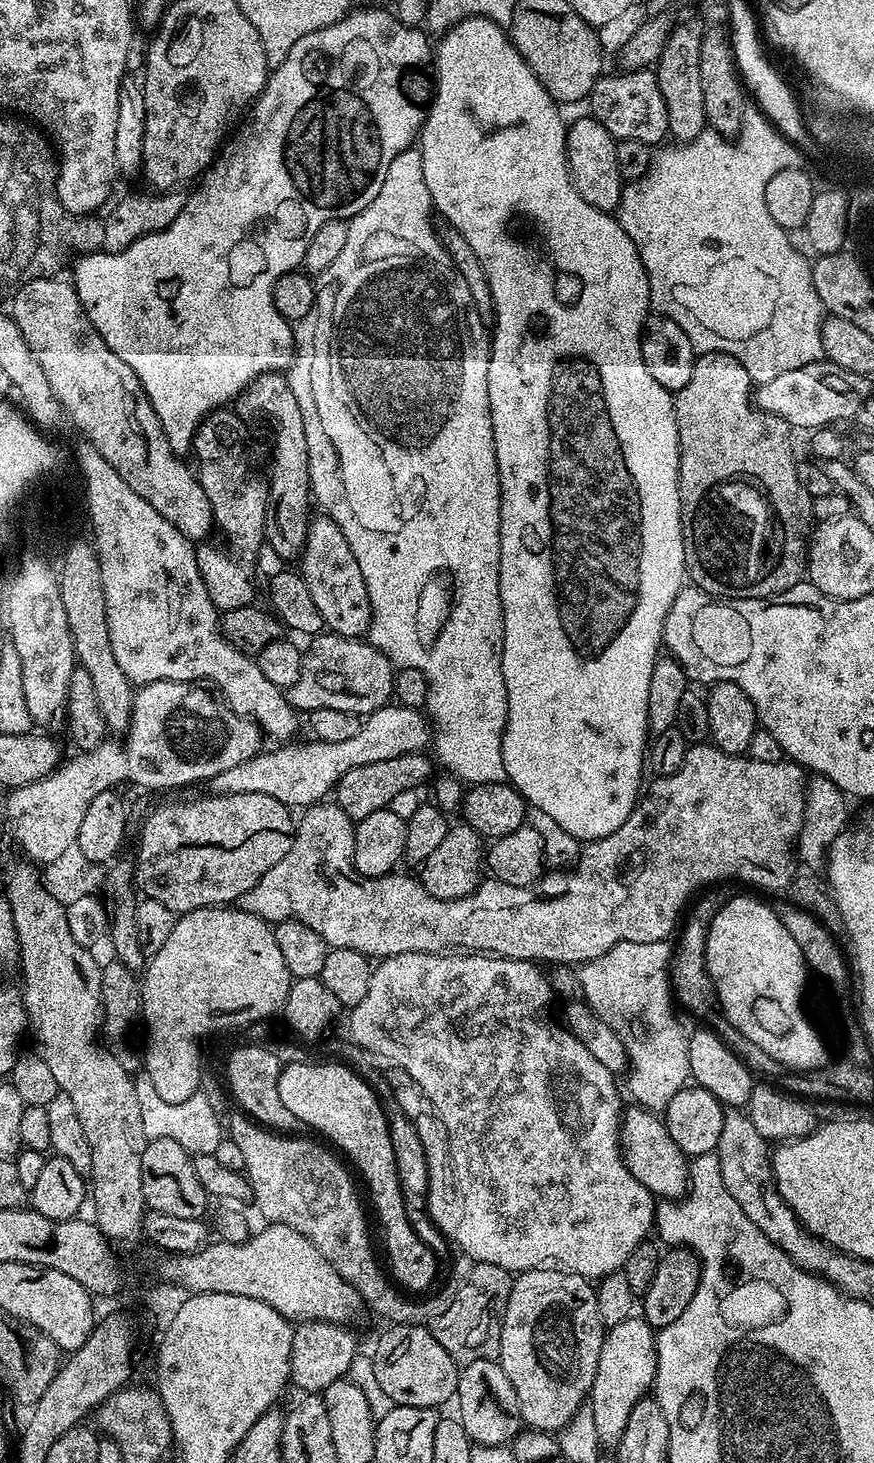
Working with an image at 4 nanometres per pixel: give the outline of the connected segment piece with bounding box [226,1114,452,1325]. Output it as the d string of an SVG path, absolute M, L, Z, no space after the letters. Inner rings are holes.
M239 1115L229 1120L227 1117L226 1132L242 1150L243 1174L251 1188L251 1199L256 1200L256 1208L265 1216L268 1224L285 1224L314 1242L318 1254L322 1254L322 1258L326 1258L326 1262L338 1270L342 1279L355 1288L367 1307L369 1304L378 1315L385 1316L389 1325L423 1325L450 1306L452 1297L448 1294L432 1296L419 1304L416 1301L419 1299L409 1298L398 1291L382 1264L380 1269L368 1245L368 1224L364 1221L364 1208L356 1193L357 1181L351 1171L348 1173L344 1169L345 1161L331 1147L323 1143L315 1144L312 1140L292 1140L296 1138L277 1134L247 1115Z

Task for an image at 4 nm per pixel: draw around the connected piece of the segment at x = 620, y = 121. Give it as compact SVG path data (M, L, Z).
M632 70L627 74L620 74L624 76L612 76L603 81L602 89L604 88L604 96L599 96L599 94L593 95L590 100L590 105L592 104L592 109L590 109L590 115L593 120L597 120L602 126L606 126L606 130L612 135L612 139L617 140L633 140L634 142L646 142L647 144L656 146L661 143L660 139L665 139L668 136L668 119L666 118L666 102L662 102L662 90L658 90L658 82L656 81L655 71L652 70Z

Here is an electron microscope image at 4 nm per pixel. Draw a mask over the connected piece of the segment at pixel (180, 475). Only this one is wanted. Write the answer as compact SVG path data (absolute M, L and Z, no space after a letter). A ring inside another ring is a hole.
M59 275L43 276L37 280L26 282L16 289L11 297L10 315L22 330L34 358L38 358L38 366L46 370L46 378L50 382L50 390L58 398L58 402L63 406L67 419L76 423L76 428L81 432L83 439L87 443L93 444L122 474L122 482L134 490L134 494L139 494L141 498L146 498L166 522L170 522L193 542L204 542L208 536L214 532L212 522L212 511L210 502L206 498L206 490L202 490L199 479L183 464L181 457L170 446L166 434L162 430L162 422L158 422L158 414L154 414L154 406L142 386L138 382L138 374L106 346L106 342L94 330L94 326L89 322L88 315L84 313L84 308L80 305L80 299L76 293L76 285L71 279L61 278Z

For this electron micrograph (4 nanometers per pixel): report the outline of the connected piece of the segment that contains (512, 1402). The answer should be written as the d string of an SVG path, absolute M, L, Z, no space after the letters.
M479 1359L461 1369L456 1392L458 1419L475 1445L507 1445L522 1428L514 1386L495 1359Z

